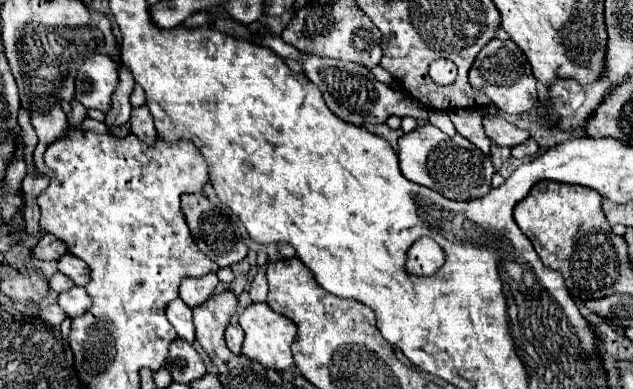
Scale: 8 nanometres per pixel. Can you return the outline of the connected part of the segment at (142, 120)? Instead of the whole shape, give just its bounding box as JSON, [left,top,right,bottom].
[130,106,156,144]

